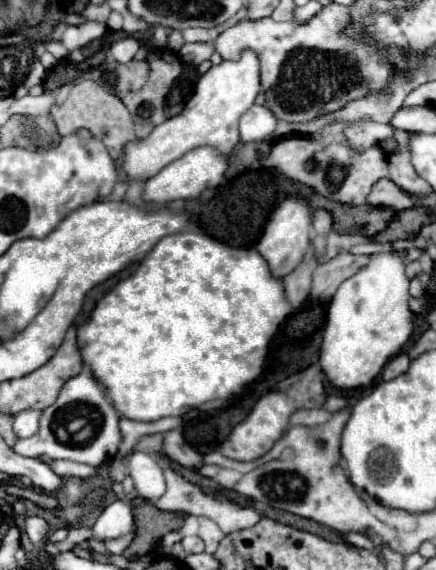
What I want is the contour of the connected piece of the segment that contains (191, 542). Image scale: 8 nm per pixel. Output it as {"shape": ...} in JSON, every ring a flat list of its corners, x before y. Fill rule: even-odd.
{"shape":[[185,536,183,540,181,540,181,546,183,546,183,550,187,552,187,554,199,554,199,552,203,552,203,540,199,538,199,536]]}

